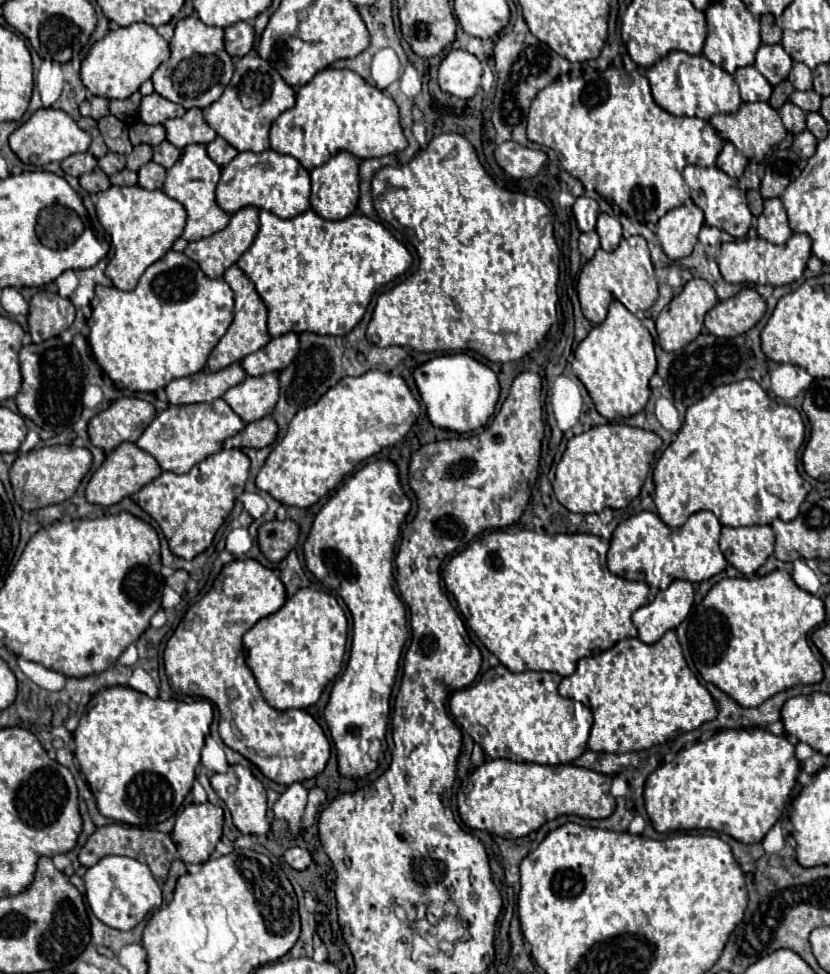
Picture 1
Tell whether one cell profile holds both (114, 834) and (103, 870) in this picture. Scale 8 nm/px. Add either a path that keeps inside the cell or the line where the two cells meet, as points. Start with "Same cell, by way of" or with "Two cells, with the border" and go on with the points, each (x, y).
Two cells, with the border (88, 869), (97, 864), (99, 860), (105, 858), (105, 856), (128, 856), (139, 862), (146, 863), (157, 882)

